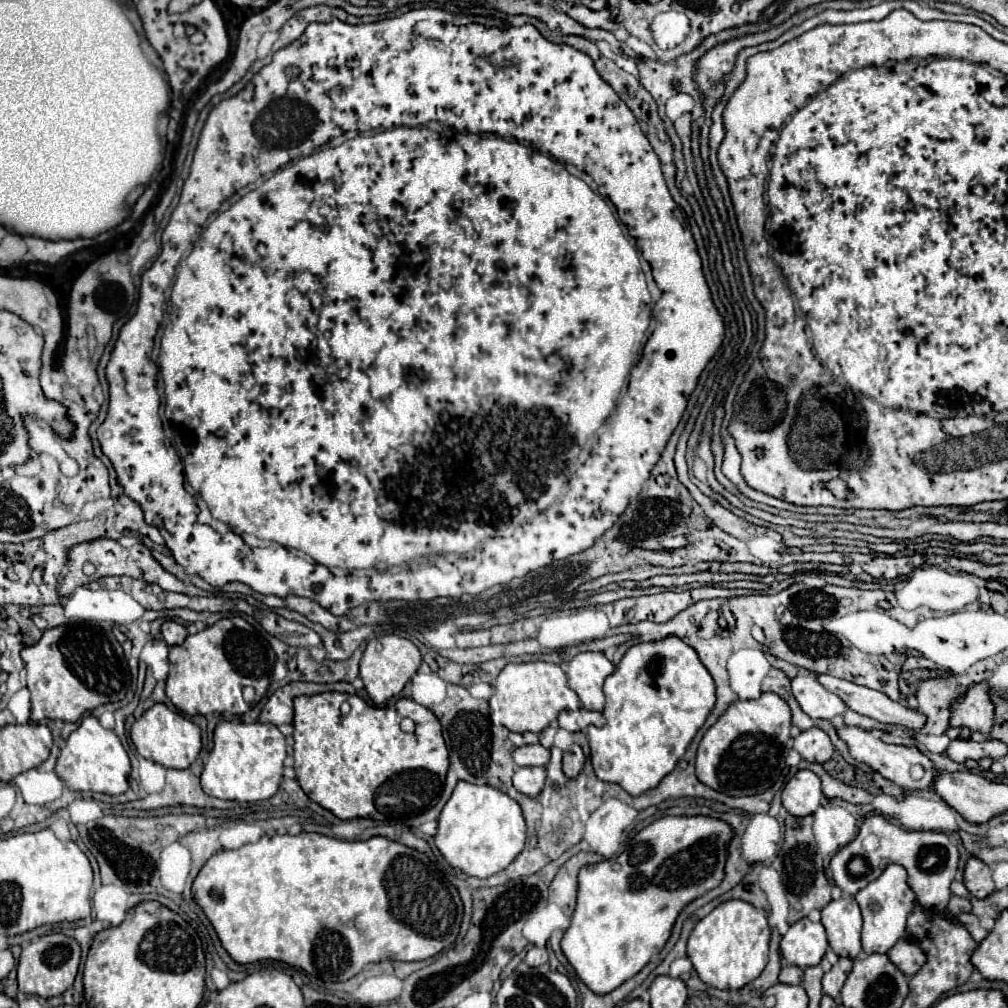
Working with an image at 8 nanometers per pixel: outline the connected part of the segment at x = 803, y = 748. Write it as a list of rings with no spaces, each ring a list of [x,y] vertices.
[[[813,727],[813,729],[807,729],[807,731],[801,731],[797,737],[795,737],[795,743],[793,743],[793,749],[799,751],[799,755],[807,761],[817,761],[817,763],[825,763],[831,759],[833,755],[833,743],[829,741],[829,735],[819,729],[819,727]]]

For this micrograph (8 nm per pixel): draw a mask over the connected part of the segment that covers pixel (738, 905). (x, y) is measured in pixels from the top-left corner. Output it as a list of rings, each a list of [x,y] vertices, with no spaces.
[[[731,899],[715,907],[695,925],[687,941],[687,955],[701,981],[717,989],[741,989],[749,981],[757,979],[765,969],[769,957],[769,939],[771,929],[765,911],[747,901]]]

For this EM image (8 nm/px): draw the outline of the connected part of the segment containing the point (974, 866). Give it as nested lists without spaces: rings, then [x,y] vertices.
[[[969,857],[965,865],[965,887],[971,891],[973,897],[987,897],[991,891],[995,891],[993,879],[991,879],[991,869],[979,859],[979,857]]]

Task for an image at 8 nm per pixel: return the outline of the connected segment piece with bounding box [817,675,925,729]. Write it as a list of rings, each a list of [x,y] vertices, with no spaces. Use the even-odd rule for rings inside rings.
[[[819,675],[817,679],[825,689],[839,695],[855,713],[867,715],[881,723],[895,723],[909,729],[921,729],[921,725],[925,725],[925,717],[921,717],[921,713],[903,707],[899,701],[885,697],[885,693],[881,691],[855,685],[831,675]]]

